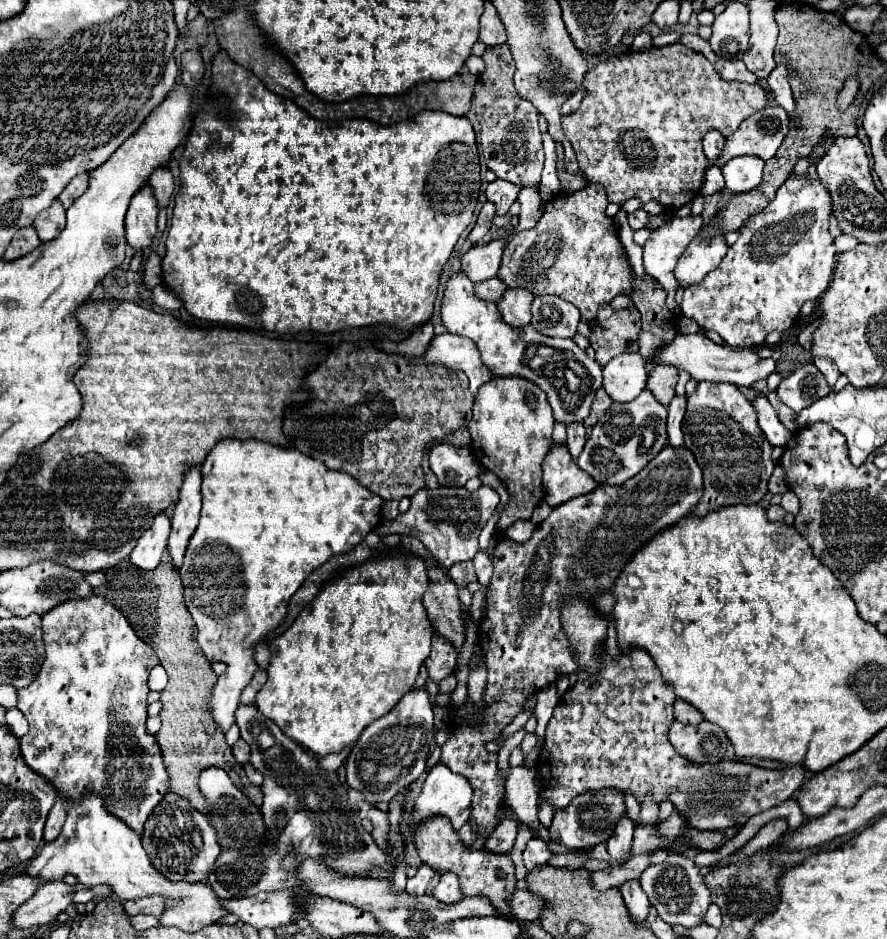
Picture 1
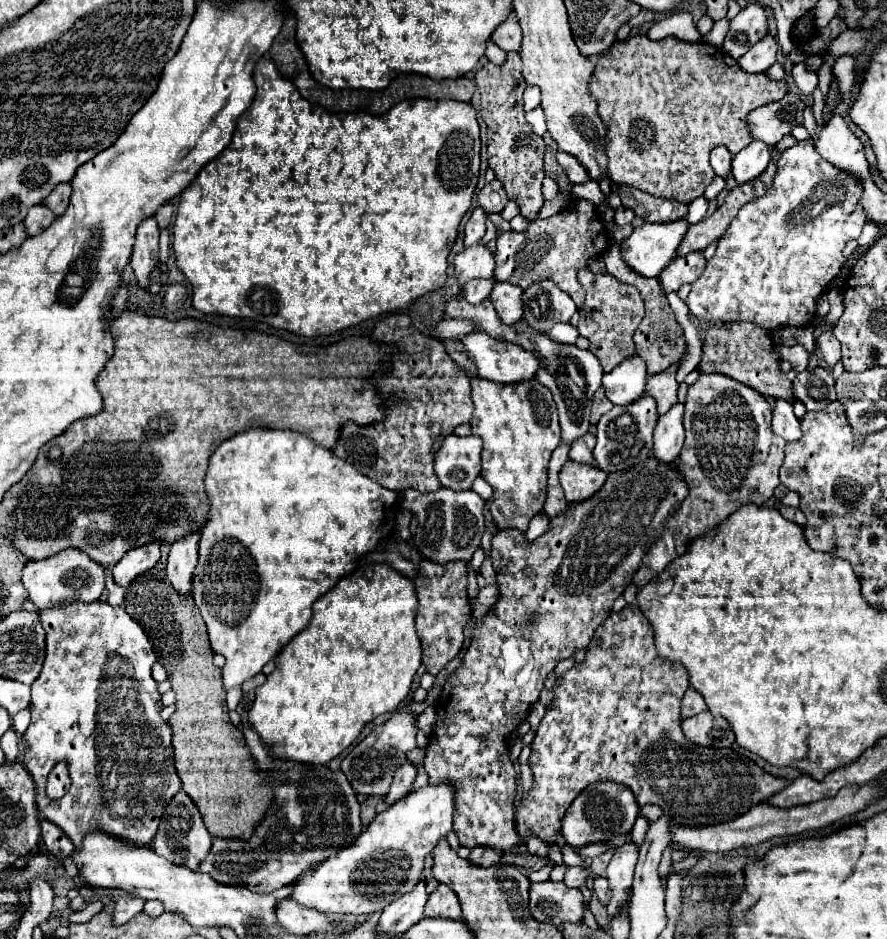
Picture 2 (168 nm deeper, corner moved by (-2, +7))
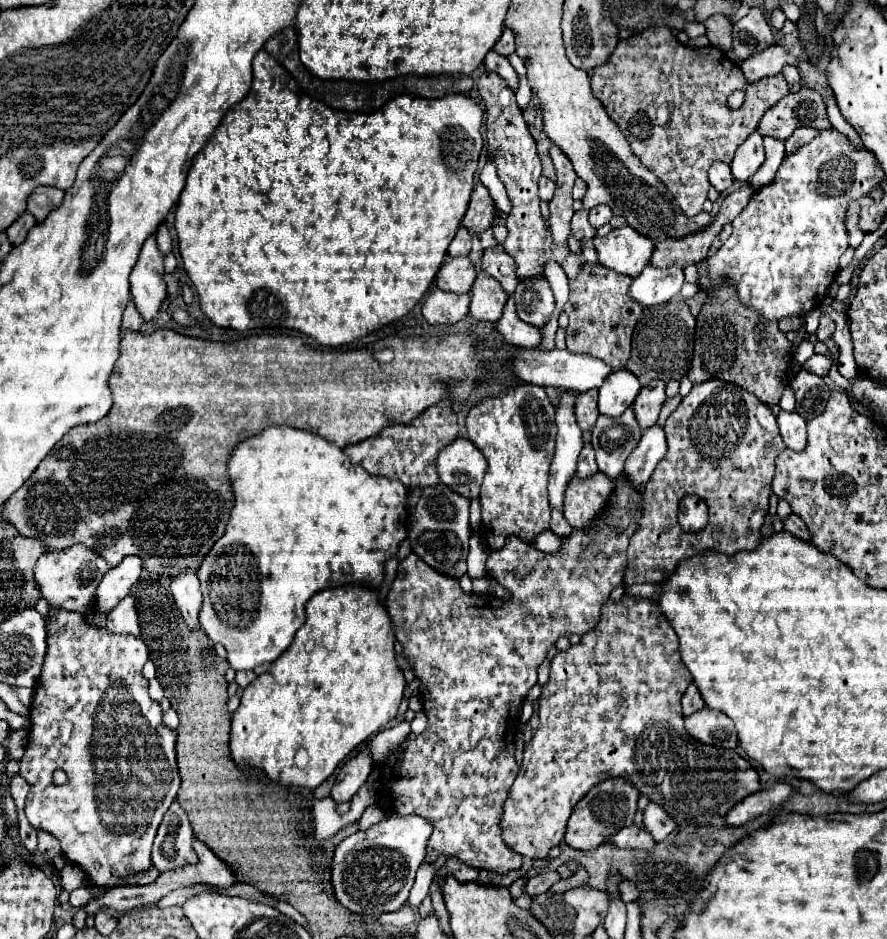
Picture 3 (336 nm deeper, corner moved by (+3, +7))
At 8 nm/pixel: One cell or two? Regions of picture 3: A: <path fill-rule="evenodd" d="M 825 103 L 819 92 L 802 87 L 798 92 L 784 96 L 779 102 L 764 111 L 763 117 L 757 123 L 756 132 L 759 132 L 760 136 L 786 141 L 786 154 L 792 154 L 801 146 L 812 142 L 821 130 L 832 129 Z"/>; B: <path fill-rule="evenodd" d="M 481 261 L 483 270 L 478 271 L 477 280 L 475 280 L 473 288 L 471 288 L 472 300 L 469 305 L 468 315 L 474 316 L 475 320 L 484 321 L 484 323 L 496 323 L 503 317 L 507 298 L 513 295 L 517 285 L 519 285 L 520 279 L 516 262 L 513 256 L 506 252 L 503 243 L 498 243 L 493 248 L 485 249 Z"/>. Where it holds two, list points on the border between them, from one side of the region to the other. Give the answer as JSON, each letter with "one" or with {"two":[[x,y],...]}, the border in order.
{"A":{"two":[[820,130],[811,125],[799,125],[786,140]]},"B":{"two":[[482,270],[490,275],[510,295]]}}

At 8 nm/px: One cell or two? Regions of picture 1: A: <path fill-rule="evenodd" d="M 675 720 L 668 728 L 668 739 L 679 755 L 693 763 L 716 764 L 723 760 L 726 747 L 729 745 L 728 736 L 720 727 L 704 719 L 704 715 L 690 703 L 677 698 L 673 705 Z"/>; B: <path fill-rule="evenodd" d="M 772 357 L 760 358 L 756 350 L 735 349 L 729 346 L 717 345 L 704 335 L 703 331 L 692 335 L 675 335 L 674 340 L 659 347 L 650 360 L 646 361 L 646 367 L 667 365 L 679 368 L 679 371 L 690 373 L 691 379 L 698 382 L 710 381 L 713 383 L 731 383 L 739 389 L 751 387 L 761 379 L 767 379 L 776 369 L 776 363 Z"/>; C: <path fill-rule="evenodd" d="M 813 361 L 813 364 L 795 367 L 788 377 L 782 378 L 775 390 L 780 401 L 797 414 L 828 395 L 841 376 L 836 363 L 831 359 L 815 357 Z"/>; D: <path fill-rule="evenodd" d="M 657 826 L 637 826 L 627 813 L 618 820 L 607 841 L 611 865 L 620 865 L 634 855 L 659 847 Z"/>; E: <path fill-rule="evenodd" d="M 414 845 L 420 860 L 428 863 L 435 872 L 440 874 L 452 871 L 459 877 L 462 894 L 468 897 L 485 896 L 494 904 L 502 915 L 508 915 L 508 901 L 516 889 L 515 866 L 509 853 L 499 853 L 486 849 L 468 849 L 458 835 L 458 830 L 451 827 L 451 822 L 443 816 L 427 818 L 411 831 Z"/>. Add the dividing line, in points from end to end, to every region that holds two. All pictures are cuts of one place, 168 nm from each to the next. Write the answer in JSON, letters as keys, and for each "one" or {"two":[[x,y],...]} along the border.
{"A":{"two":[[675,720],[695,725],[705,720]]},"B":"one","C":{"two":[[812,364],[821,372],[828,385],[832,388]]},"D":{"two":[[637,826],[632,834],[631,845],[628,851],[629,856]]},"E":"one"}

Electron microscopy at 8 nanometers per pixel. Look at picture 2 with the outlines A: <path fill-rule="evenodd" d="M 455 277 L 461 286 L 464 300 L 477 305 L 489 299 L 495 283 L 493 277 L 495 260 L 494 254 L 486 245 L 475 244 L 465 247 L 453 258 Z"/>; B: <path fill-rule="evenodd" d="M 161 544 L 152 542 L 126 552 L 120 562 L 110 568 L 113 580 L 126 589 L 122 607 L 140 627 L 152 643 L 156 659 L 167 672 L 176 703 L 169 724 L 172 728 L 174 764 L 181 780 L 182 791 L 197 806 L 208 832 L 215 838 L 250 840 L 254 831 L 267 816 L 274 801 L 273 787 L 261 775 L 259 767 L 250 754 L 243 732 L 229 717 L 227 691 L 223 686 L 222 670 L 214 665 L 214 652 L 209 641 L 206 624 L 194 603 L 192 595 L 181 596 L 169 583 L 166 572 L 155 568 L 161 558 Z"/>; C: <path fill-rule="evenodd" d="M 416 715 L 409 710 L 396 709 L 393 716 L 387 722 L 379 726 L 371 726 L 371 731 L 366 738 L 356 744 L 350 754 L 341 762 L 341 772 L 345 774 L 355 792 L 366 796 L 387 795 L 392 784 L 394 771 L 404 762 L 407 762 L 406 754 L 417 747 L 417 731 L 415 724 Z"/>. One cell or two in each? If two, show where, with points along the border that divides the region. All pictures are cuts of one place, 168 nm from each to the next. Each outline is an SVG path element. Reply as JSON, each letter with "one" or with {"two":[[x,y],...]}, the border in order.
{"A":{"two":[[493,277],[472,278],[461,287]]},"B":{"two":[[153,567],[141,573],[127,589]]},"C":"one"}

